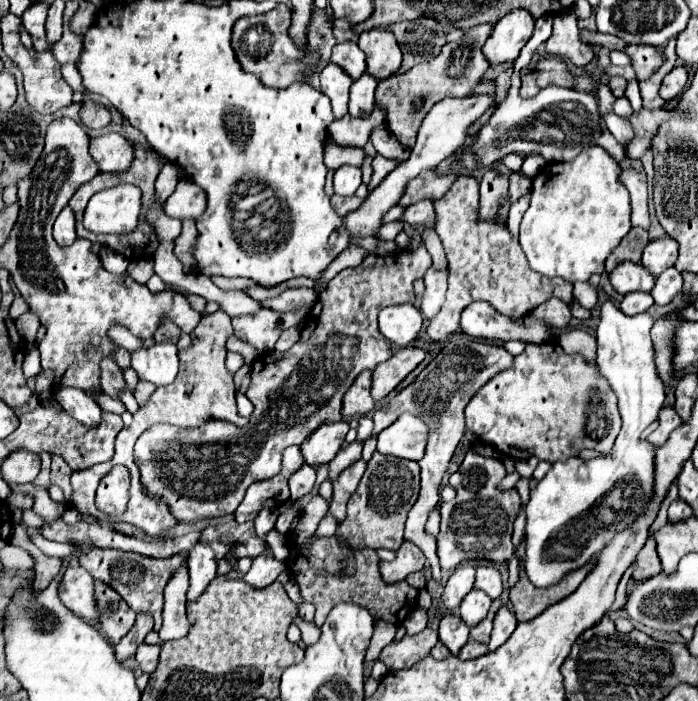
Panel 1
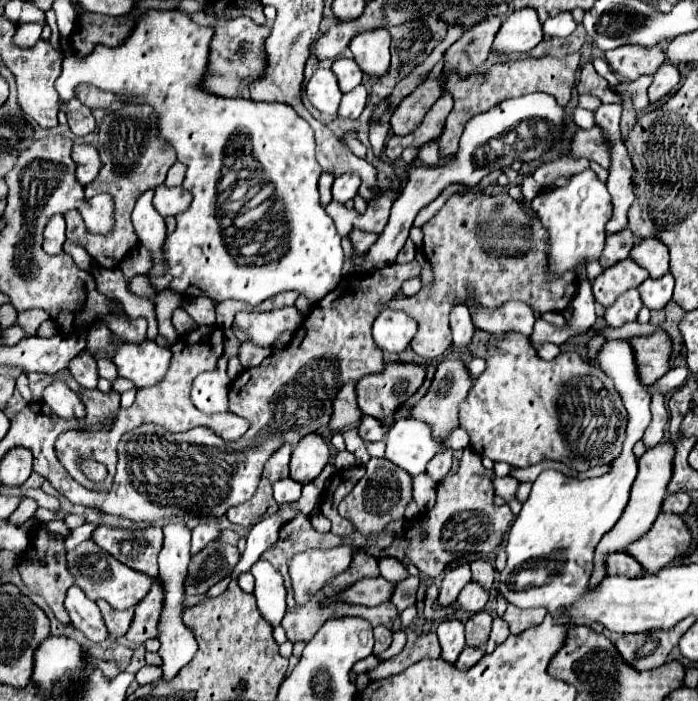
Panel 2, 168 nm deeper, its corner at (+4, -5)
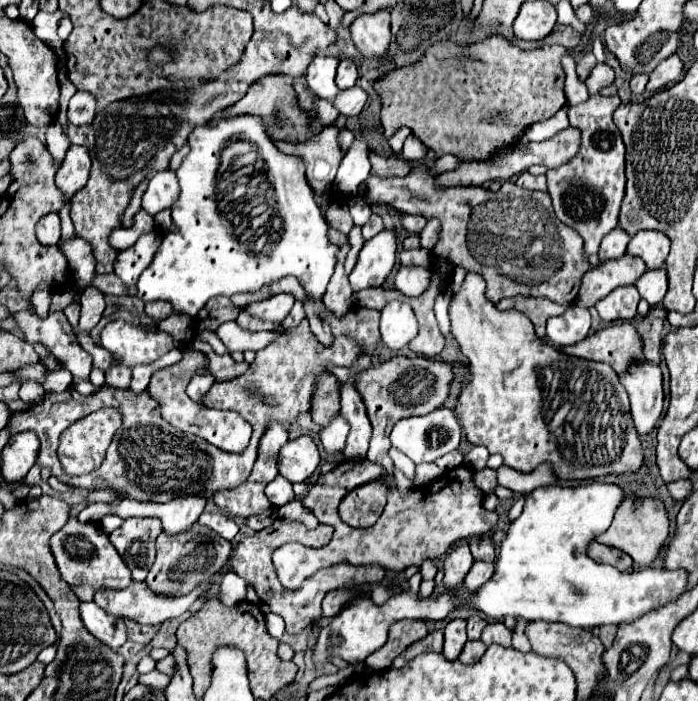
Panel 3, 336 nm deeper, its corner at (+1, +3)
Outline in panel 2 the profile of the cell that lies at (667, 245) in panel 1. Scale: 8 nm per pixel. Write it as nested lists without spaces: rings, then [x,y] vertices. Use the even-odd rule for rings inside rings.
[[[642,239],[638,245],[632,247],[630,259],[644,267],[652,279],[658,279],[668,273],[668,247],[656,239]]]

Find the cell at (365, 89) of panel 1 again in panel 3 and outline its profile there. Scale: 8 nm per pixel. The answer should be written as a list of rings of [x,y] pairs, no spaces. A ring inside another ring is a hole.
[[[351,87],[351,89],[345,89],[345,91],[339,91],[333,105],[339,109],[341,115],[345,117],[353,117],[353,115],[359,115],[363,105],[367,103],[367,93],[361,89],[361,87]]]

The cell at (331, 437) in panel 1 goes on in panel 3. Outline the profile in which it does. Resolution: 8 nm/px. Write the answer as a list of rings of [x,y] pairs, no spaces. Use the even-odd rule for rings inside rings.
[[[301,435],[281,447],[279,453],[279,475],[291,483],[301,483],[313,475],[319,467],[319,449],[309,435]]]

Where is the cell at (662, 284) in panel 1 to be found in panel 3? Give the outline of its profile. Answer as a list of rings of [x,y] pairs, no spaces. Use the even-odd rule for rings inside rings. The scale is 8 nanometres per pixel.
[[[657,269],[657,271],[645,271],[641,279],[635,283],[641,297],[651,305],[659,305],[667,293],[667,271]]]

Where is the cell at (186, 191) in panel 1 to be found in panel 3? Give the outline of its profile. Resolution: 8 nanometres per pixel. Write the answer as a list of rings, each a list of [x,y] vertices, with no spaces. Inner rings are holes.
[[[159,171],[151,181],[143,195],[141,207],[149,211],[149,215],[157,215],[163,209],[171,209],[175,203],[175,197],[179,197],[179,181],[173,171]]]

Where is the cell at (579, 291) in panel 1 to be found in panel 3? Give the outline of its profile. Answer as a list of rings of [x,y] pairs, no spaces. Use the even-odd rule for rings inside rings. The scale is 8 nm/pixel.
[[[571,307],[561,317],[551,317],[547,321],[547,339],[555,347],[575,345],[585,339],[591,327],[591,313],[585,307]]]

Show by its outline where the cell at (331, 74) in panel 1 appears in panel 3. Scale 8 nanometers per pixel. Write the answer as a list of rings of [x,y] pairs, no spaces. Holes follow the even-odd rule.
[[[317,53],[315,59],[311,61],[305,77],[307,77],[307,85],[309,89],[323,99],[335,99],[335,95],[339,93],[339,87],[335,85],[335,69],[337,69],[339,61],[335,57]]]

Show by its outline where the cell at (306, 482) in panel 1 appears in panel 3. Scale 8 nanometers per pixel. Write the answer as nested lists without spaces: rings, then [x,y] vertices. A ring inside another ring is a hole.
[[[277,475],[265,489],[265,495],[269,497],[269,501],[275,505],[275,507],[281,507],[289,501],[295,499],[295,493],[293,493],[293,483],[287,481],[285,477]]]

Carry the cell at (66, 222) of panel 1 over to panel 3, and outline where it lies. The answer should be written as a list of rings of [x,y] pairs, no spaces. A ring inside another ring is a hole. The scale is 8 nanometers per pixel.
[[[49,213],[39,219],[37,225],[37,239],[43,245],[57,245],[61,239],[61,227],[59,227],[59,213]]]

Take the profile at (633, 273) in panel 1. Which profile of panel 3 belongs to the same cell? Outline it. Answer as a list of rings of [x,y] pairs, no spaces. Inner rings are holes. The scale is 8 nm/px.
[[[631,255],[605,261],[583,275],[581,291],[575,303],[583,307],[593,307],[597,301],[607,297],[613,289],[621,285],[633,285],[645,271],[647,271],[645,263]]]

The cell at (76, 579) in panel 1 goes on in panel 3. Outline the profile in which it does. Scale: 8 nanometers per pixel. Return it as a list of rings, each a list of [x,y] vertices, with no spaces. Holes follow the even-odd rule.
[[[81,601],[79,605],[81,609],[81,619],[87,627],[87,631],[97,637],[101,643],[109,645],[111,649],[119,649],[127,635],[125,635],[125,623],[109,613],[105,613],[99,605],[95,605],[93,601]]]

